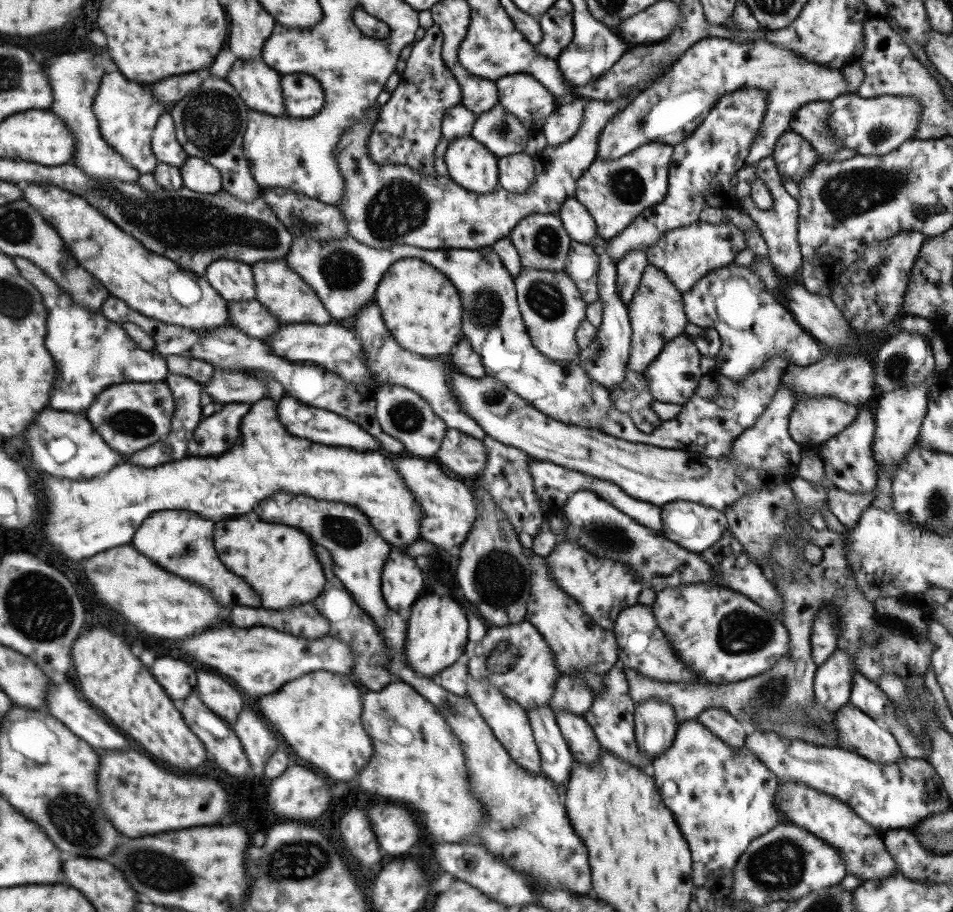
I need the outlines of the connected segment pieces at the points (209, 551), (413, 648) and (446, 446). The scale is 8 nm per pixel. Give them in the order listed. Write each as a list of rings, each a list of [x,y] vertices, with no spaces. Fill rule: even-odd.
[[[161,510],[151,514],[145,524],[141,524],[133,538],[131,538],[131,546],[137,548],[137,552],[145,554],[149,560],[153,560],[153,564],[163,566],[165,572],[177,574],[183,580],[189,580],[193,584],[201,584],[203,588],[207,588],[211,592],[211,596],[215,600],[219,600],[221,606],[251,606],[257,608],[259,606],[259,596],[237,576],[233,576],[225,566],[221,566],[217,553],[215,552],[212,536],[214,522],[201,518],[194,512],[169,512],[169,510]]]
[[[420,596],[407,610],[405,623],[403,661],[418,676],[435,679],[439,672],[451,666],[466,649],[468,620],[459,604],[449,596]]]
[[[453,429],[444,432],[434,456],[439,466],[446,466],[467,479],[479,475],[486,463],[486,450],[482,441]]]

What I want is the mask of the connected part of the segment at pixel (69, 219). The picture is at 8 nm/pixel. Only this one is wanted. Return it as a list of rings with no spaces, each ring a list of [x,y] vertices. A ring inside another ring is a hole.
[[[25,184],[21,192],[23,200],[51,225],[73,258],[106,287],[109,296],[122,300],[127,308],[150,319],[194,331],[232,325],[226,301],[209,286],[205,275],[183,270],[172,260],[147,250],[80,196],[43,184]]]

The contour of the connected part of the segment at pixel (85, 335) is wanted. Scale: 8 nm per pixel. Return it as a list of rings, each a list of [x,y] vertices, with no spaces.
[[[17,260],[17,268],[21,268],[21,276],[25,276],[25,280],[39,290],[41,302],[47,310],[45,348],[51,354],[57,372],[53,392],[49,394],[49,406],[53,410],[85,410],[102,390],[113,384],[164,381],[168,373],[165,357],[154,349],[149,352],[139,349],[120,323],[107,320],[99,311],[91,312],[73,304],[68,293],[51,282],[42,269],[29,260]]]

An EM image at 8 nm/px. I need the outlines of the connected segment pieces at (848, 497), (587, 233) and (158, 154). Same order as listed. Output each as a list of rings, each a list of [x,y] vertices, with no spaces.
[[[827,487],[825,494],[827,494],[828,509],[831,514],[848,528],[853,528],[858,524],[860,514],[868,507],[876,496],[876,489],[869,491],[869,493],[847,493],[835,487]]]
[[[574,197],[565,199],[556,214],[571,241],[589,245],[598,235],[593,217]]]
[[[169,110],[163,111],[161,116],[157,117],[149,147],[158,163],[170,164],[177,168],[188,157],[176,141],[175,127]]]

